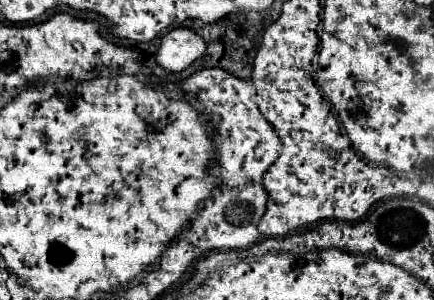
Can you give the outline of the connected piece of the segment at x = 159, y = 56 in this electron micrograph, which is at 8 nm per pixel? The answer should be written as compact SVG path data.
M175 28L161 38L161 46L155 52L155 62L167 72L181 72L191 66L203 52L203 38L199 38L189 28Z

